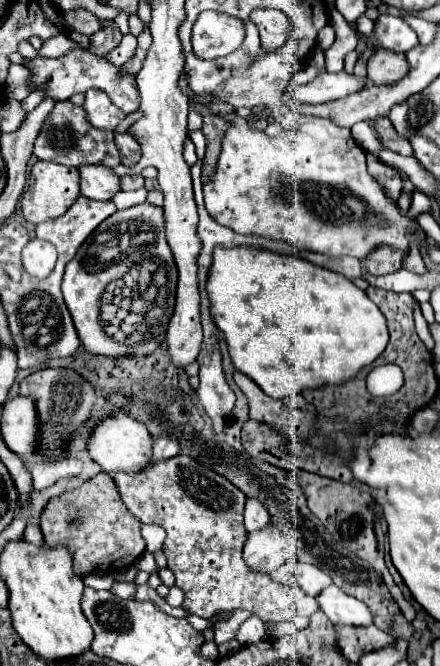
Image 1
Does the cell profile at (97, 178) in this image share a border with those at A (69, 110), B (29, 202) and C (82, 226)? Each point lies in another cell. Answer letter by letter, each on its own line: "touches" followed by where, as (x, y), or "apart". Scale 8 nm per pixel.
A: touches (95, 164)
B: touches (79, 180)
C: touches (94, 199)

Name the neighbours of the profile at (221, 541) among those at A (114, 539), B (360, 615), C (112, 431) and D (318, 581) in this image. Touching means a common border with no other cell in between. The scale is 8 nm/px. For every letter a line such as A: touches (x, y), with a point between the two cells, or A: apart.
A: touches (122, 499)
B: touches (317, 603)
C: touches (130, 471)
D: touches (308, 594)

